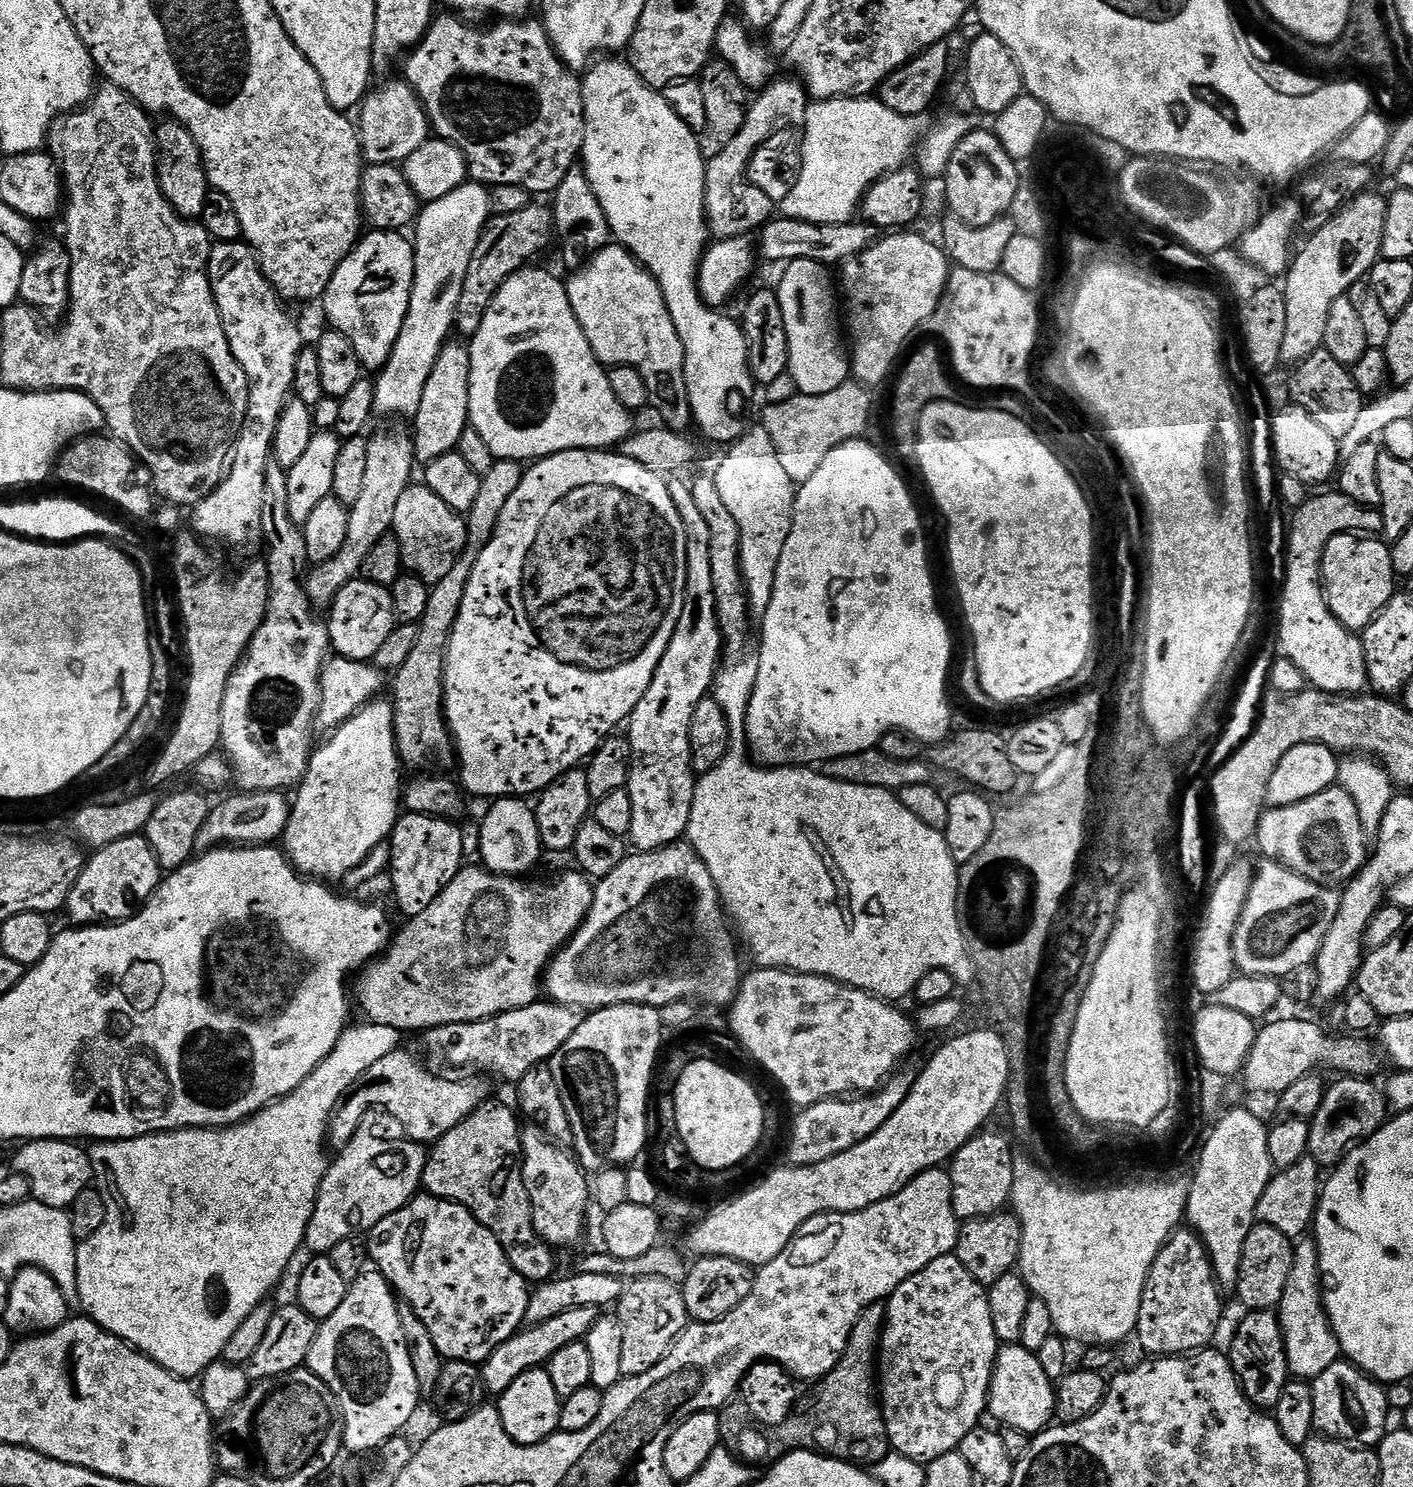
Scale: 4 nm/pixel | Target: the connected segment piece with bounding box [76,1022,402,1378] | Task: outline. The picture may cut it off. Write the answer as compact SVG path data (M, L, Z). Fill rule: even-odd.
M353 1023L345 1028L332 1053L289 1096L275 1100L273 1104L267 1104L263 1110L255 1116L249 1116L247 1120L241 1120L240 1123L226 1128L178 1128L175 1132L155 1132L149 1136L135 1136L129 1140L105 1140L93 1143L87 1149L95 1187L104 1193L104 1201L108 1203L106 1222L102 1222L102 1230L79 1241L76 1250L79 1307L84 1308L83 1315L87 1319L102 1326L110 1334L122 1338L129 1346L158 1362L158 1366L181 1378L199 1378L211 1364L217 1363L223 1357L226 1342L230 1342L230 1337L238 1330L238 1326L246 1322L250 1310L254 1310L271 1297L268 1295L275 1290L276 1283L291 1266L296 1251L305 1247L307 1223L311 1220L323 1176L327 1174L330 1163L330 1156L324 1153L328 1139L328 1123L332 1121L340 1101L356 1087L356 1083L364 1077L366 1070L370 1070L370 1066L374 1066L374 1062L386 1058L386 1054L401 1047L402 1033L394 1030L394 1026L363 1023Z

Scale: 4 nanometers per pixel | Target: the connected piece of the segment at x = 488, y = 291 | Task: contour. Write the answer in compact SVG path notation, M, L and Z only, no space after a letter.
M529 202L525 208L515 214L505 216L492 216L488 221L488 227L484 229L482 238L478 242L478 250L474 250L474 258L470 258L470 270L466 270L466 282L462 285L462 298L458 298L458 310L454 325L457 333L461 332L465 338L471 338L478 334L478 326L482 326L482 318L486 318L486 310L490 310L490 302L494 294L508 279L522 268L527 268L533 263L532 260L547 244L548 239L554 236L554 219L552 209L547 203L536 204Z

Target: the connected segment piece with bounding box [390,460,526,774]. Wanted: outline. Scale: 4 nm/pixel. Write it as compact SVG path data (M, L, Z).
M497 460L494 466L480 478L478 486L478 499L474 501L474 506L466 513L466 523L468 533L466 534L466 546L460 551L459 558L450 566L450 574L442 578L436 584L431 585L430 603L426 606L426 614L422 614L418 625L418 642L414 642L414 651L407 656L406 662L396 669L394 679L396 679L396 689L390 695L392 713L394 714L394 730L396 731L396 753L400 756L400 763L405 769L413 768L413 773L420 774L431 764L437 764L437 769L448 770L457 763L456 745L451 732L448 731L448 720L444 717L444 667L446 666L446 654L448 653L448 643L454 630L454 622L458 622L458 614L462 610L462 598L466 598L466 586L470 582L470 574L474 574L474 566L478 562L478 554L486 550L494 530L498 526L498 518L502 510L506 510L506 502L510 502L510 497L514 490L518 490L518 482L522 482L525 465L518 460Z

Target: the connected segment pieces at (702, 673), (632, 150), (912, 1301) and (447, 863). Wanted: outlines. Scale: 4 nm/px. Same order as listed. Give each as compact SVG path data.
M684 478L669 479L668 489L686 530L686 590L682 614L678 614L674 638L670 638L670 646L666 646L666 654L662 654L662 662L658 662L658 670L646 694L642 694L642 702L638 702L626 724L626 735L632 747L632 769L627 786L634 809L630 844L638 852L653 852L685 839L698 779L697 773L692 771L690 722L698 702L709 695L722 664L720 623L710 566L710 526L706 526L694 502L691 483L680 479Z
M604 58L601 60L604 61L601 64L599 62L593 63L582 76L584 121L586 122L582 167L586 175L590 178L590 186L594 186L594 194L598 194L598 202L602 202L602 210L606 210L606 218L612 227L615 243L619 244L621 248L626 249L631 256L635 256L643 268L656 278L658 286L662 290L662 298L666 298L666 310L670 310L670 318L674 318L674 330L678 330L678 338L682 338L684 369L686 370L686 390L690 398L695 427L697 429L700 427L710 439L717 440L718 443L724 444L723 446L731 446L746 431L744 415L748 412L748 399L752 396L754 381L748 369L748 351L746 350L746 338L744 337L743 327L737 321L735 324L730 317L723 316L726 315L723 311L709 308L705 305L697 288L700 262L704 256L705 249L710 244L708 215L704 209L704 195L706 194L706 174L704 173L704 169L706 167L706 161L704 155L700 153L700 141L697 133L692 132L690 126L686 126L686 122L682 122L682 118L678 118L678 114L674 114L667 95L661 94L657 89L651 88L646 82L642 82L642 78L636 73L631 63L625 62L623 59L620 61L620 58Z
M956 1255L934 1258L934 1262L930 1262L930 1266L918 1270L918 1274L906 1278L906 1282L902 1282L896 1287L886 1301L884 1334L880 1337L878 1353L878 1399L884 1409L884 1421L891 1451L906 1454L906 1458L914 1458L914 1462L925 1466L942 1458L942 1454L957 1451L962 1438L966 1438L966 1434L970 1434L970 1430L981 1427L983 1420L980 1419L988 1412L988 1391L992 1385L992 1372L996 1368L996 1353L1000 1351L1001 1347L1000 1341L994 1334L994 1322L990 1318L990 1302L985 1285L970 1278L966 1266L962 1266L962 1262L958 1262Z
M404 814L397 819L390 837L390 871L394 878L394 904L405 912L405 917L422 914L422 910L426 910L426 906L430 906L430 902L434 902L434 898L438 898L460 872L465 863L464 836L458 825L435 816Z

